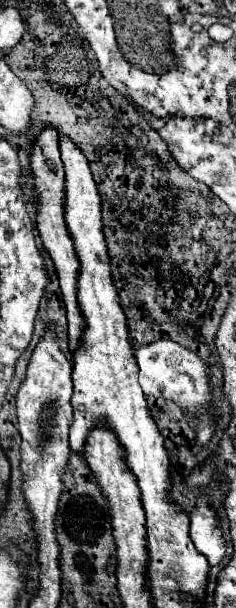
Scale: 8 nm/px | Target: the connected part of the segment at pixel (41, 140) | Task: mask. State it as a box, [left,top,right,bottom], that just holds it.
[29,125,81,351]

